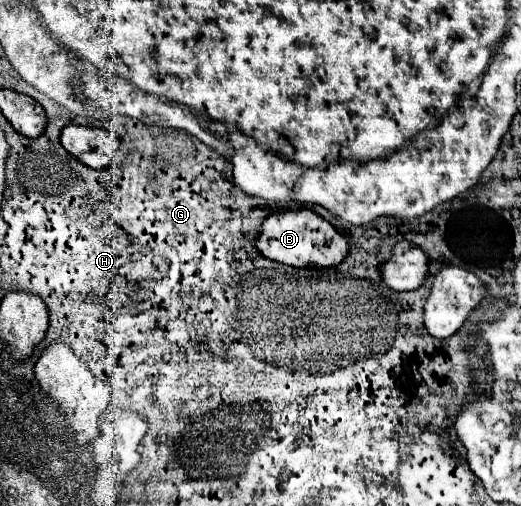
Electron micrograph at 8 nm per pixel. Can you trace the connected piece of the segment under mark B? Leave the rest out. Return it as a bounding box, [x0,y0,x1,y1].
[256,207,348,267]

